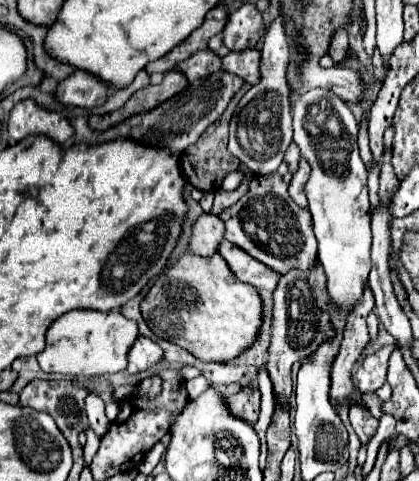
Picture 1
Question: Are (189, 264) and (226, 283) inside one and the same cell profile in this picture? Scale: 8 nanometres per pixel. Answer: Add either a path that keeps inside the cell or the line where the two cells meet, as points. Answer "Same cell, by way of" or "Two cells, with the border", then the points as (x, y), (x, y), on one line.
Same cell, by way of (208, 276)

